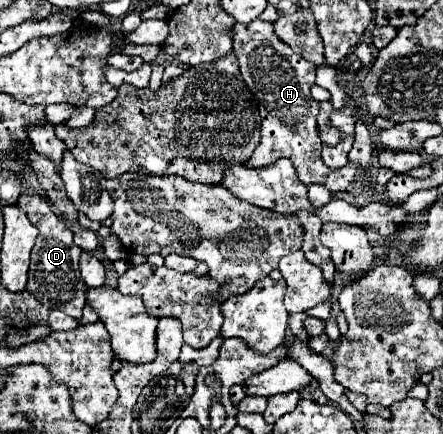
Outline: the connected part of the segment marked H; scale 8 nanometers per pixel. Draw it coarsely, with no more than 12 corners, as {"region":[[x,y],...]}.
{"region":[[272,22],[234,24],[262,116],[248,166],[288,158],[304,186],[344,192],[358,166],[322,164],[316,66]]}

